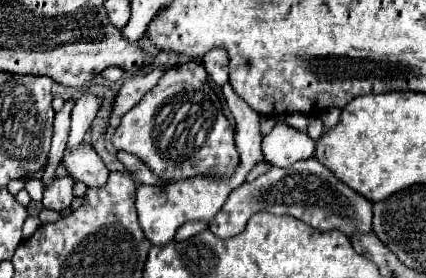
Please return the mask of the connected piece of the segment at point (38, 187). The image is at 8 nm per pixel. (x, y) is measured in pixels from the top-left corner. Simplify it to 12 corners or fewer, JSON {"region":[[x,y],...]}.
{"region":[[37,177],[25,181],[33,201],[41,201],[43,183]]}

